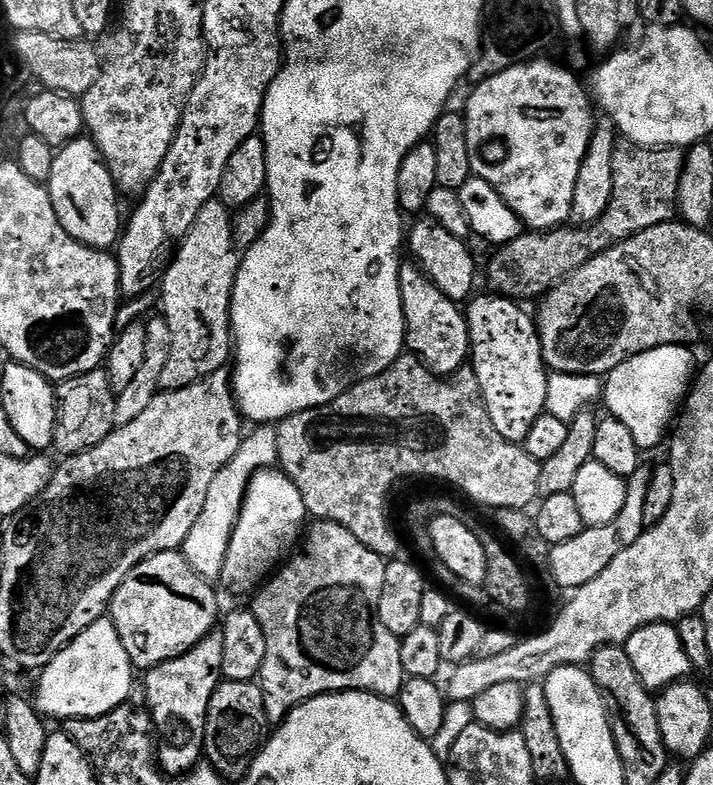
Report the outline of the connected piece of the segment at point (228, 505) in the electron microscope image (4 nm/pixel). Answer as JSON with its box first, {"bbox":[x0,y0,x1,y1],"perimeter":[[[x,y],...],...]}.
{"bbox":[182,426,277,582],"perimeter":[[[260,426],[243,437],[240,441],[238,454],[226,462],[226,466],[210,482],[210,490],[206,494],[206,506],[202,506],[202,514],[198,514],[198,522],[194,522],[194,530],[185,538],[182,551],[190,566],[199,576],[209,582],[219,581],[222,566],[226,562],[226,550],[230,546],[230,538],[234,526],[240,517],[240,507],[244,501],[244,494],[248,483],[257,472],[265,466],[277,463],[276,458],[276,430],[272,426]]]}

